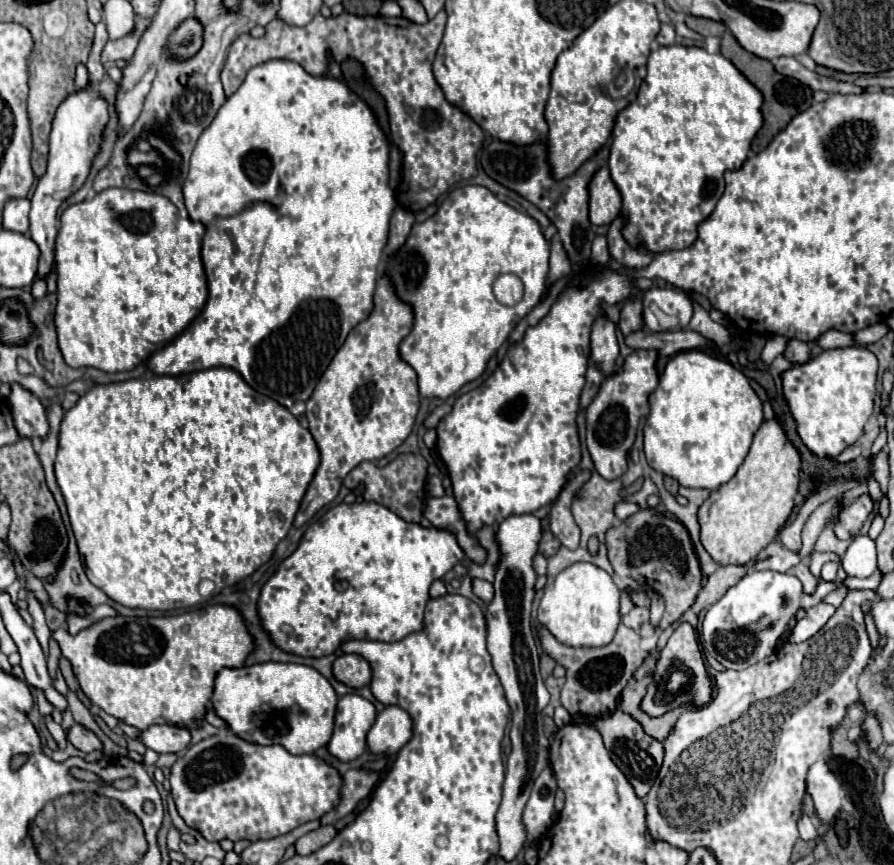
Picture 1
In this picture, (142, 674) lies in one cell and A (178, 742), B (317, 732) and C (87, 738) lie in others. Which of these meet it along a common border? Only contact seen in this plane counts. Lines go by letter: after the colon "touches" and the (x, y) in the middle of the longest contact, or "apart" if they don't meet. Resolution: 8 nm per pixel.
A: touches (166, 724)
B: touches (215, 678)
C: apart

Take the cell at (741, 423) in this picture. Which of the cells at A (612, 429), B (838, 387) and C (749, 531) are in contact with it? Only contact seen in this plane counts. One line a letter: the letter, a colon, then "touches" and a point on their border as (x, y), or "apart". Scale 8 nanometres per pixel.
A: touches (651, 394)
B: apart
C: touches (743, 460)

